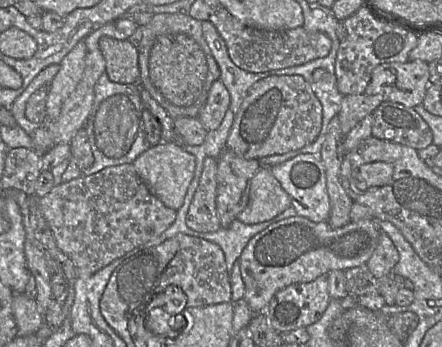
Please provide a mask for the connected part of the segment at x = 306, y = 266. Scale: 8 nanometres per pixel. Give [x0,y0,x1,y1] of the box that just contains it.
[239,216,380,314]

